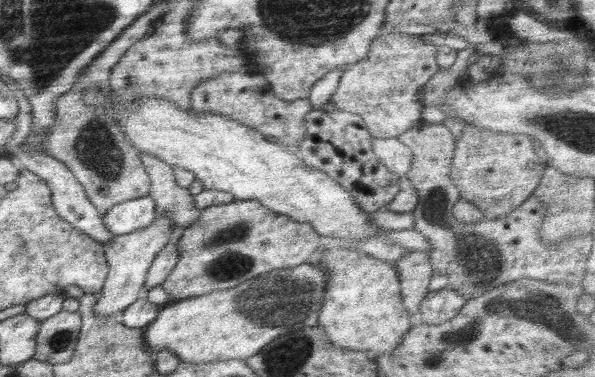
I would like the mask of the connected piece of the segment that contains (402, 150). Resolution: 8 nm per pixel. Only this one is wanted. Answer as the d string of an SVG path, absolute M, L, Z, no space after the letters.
M375 137L372 138L372 148L381 165L397 173L401 180L406 179L405 173L411 167L412 151L404 143L401 143L398 138Z

